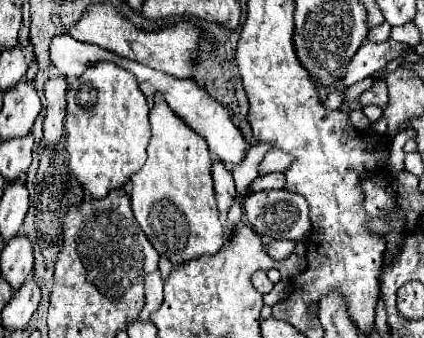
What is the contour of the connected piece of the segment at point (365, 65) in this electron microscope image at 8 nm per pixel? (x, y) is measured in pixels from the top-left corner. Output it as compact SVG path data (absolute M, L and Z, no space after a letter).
M392 39L384 43L372 43L372 41L362 43L362 47L358 49L358 55L354 55L354 59L350 61L346 75L342 77L342 83L350 87L366 77L372 77L374 73L382 71L388 61L400 57L404 51L408 49L402 47L402 43L394 43Z

